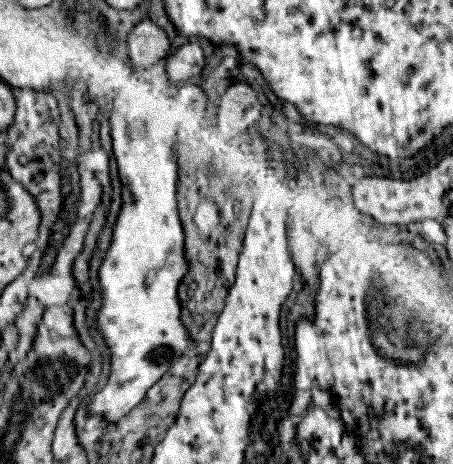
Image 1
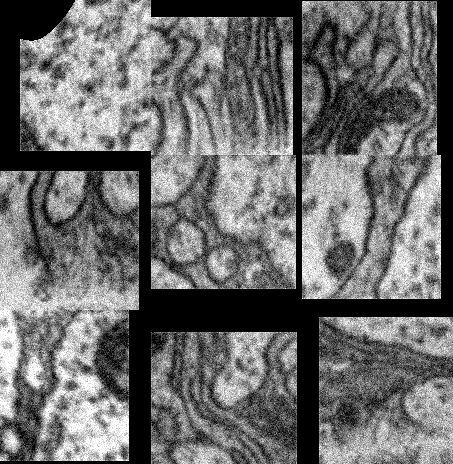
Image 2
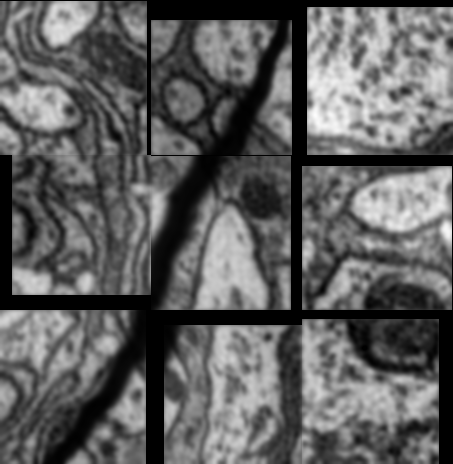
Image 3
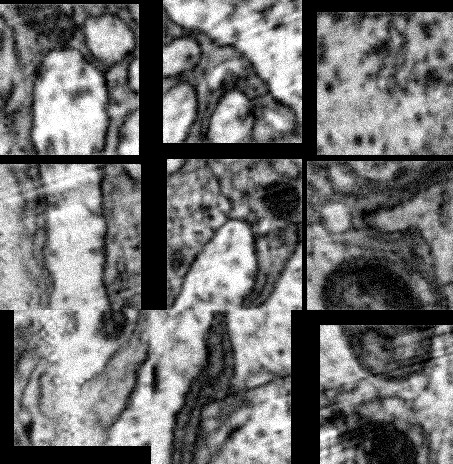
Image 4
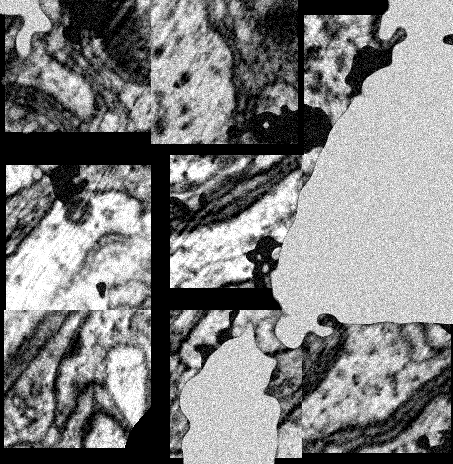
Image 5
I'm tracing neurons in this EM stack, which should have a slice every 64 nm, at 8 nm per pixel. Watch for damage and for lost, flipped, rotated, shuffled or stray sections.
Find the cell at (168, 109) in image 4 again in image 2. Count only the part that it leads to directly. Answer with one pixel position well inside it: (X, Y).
(69, 185)

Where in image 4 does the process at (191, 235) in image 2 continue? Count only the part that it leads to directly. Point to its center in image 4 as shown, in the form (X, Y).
(110, 38)

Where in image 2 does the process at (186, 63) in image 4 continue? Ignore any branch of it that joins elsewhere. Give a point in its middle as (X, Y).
(223, 263)

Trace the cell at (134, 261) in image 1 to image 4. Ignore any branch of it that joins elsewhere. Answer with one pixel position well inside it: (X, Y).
(70, 116)

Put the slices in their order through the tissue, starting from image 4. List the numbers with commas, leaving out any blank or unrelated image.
4, 5, 1, 3, 2

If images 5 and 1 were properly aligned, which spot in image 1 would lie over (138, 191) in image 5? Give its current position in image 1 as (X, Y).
(116, 431)

